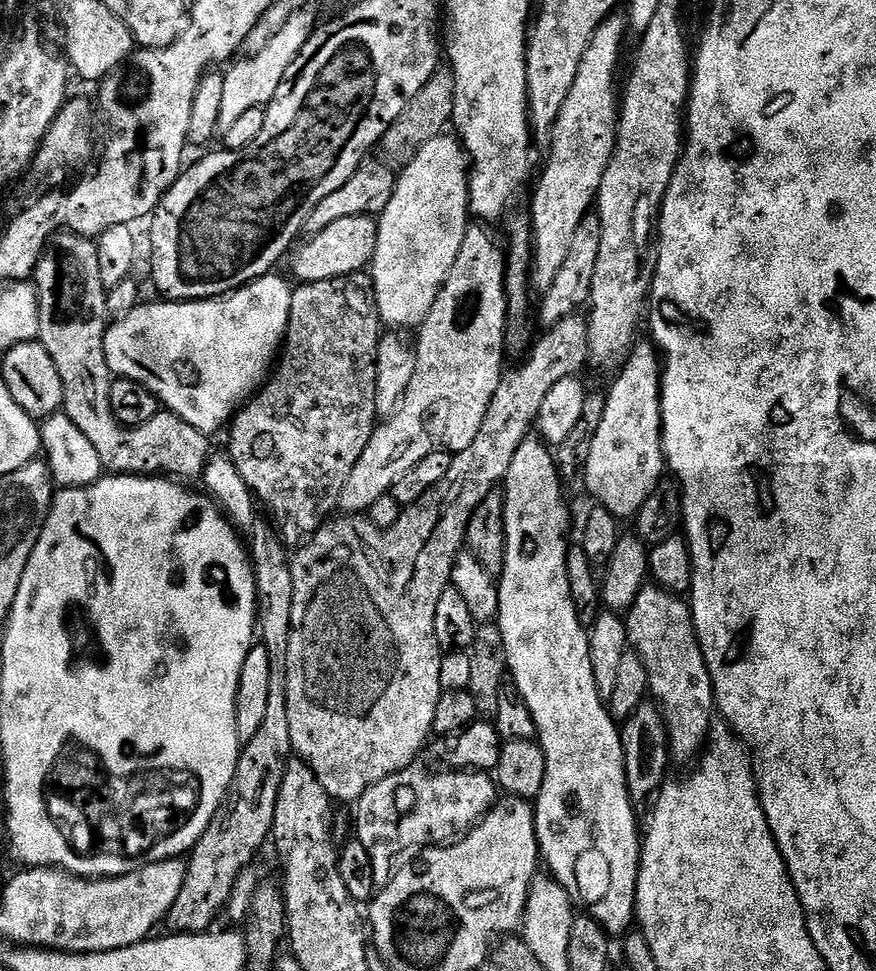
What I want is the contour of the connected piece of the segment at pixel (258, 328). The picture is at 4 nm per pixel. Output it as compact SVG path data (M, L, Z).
M269 274L255 280L253 284L247 284L236 292L228 292L225 296L215 296L212 300L185 300L183 302L160 302L164 304L146 304L140 302L136 308L130 310L125 317L113 319L108 325L108 333L104 335L104 349L106 350L106 362L110 366L113 377L133 380L142 386L146 386L156 395L161 405L167 411L173 412L178 418L190 422L198 431L205 434L213 434L220 427L227 425L235 417L236 413L248 403L249 399L260 391L267 381L278 357L282 351L284 336L288 333L290 322L290 302L292 301L293 285L288 285L277 274Z

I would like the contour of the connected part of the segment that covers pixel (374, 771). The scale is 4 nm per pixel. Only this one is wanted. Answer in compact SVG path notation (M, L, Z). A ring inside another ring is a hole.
M577 314L562 318L553 328L543 333L545 336L531 345L530 351L523 357L524 365L517 372L505 371L498 382L498 390L494 390L494 398L490 402L490 410L486 410L486 418L482 418L482 430L478 430L478 438L466 446L466 450L455 453L452 465L446 478L438 482L418 502L407 505L401 511L398 522L389 528L374 526L371 520L360 514L340 514L329 519L318 529L312 539L299 545L291 557L292 573L294 574L294 607L290 613L290 654L286 654L286 707L290 717L290 742L293 753L304 760L318 774L318 782L328 791L333 801L349 800L355 802L370 790L382 778L390 778L390 774L401 772L417 763L420 751L424 748L428 736L433 735L434 710L438 707L438 698L441 694L440 679L442 678L442 650L438 646L438 634L434 634L434 614L438 610L438 598L442 598L442 590L446 590L452 583L452 571L456 565L456 556L466 544L468 523L474 510L486 499L491 492L497 491L503 485L506 474L510 470L510 462L514 462L514 454L518 454L518 446L530 435L536 423L538 414L542 410L542 402L546 394L562 378L580 376L583 368L590 364L588 354L588 321L583 315Z

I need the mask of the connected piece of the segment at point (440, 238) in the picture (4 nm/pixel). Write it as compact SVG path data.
M452 134L436 136L426 142L426 146L418 150L416 157L399 169L394 194L386 210L378 216L378 242L370 265L372 284L376 287L376 305L380 311L381 325L385 329L416 330L430 314L446 278L450 278L450 270L454 270L458 250L462 250L462 238L466 238L466 230L470 227L469 179L468 153L464 151L459 139Z

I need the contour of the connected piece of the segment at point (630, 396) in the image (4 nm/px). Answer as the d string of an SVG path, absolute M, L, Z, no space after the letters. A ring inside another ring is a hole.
M640 342L619 369L612 389L606 392L606 410L602 414L602 426L598 426L598 434L594 434L584 486L587 495L592 495L599 507L610 510L617 518L635 517L666 472L660 409L661 375L662 360L657 349L651 343Z

